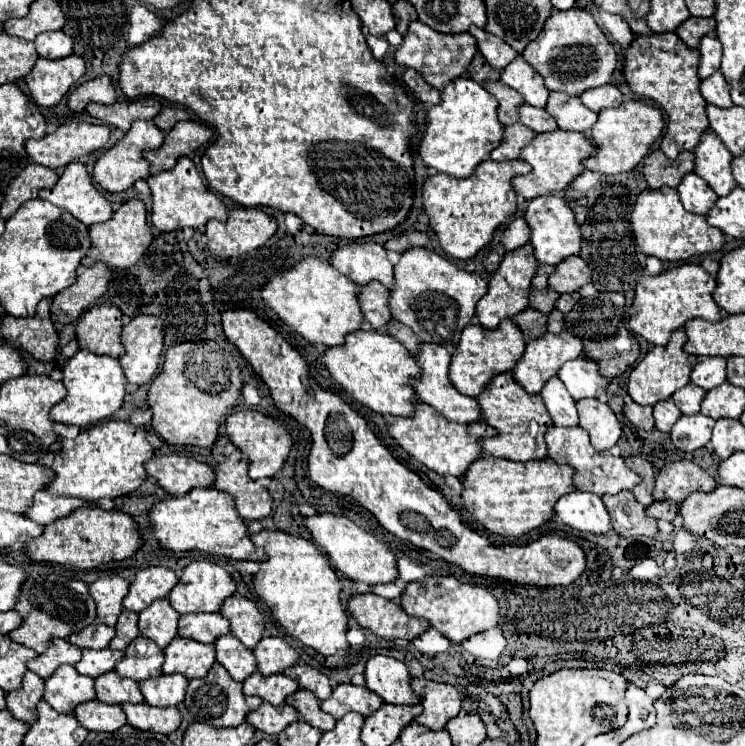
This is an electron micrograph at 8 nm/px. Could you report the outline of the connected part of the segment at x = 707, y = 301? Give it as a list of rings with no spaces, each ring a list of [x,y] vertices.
[[[685,263],[673,267],[657,277],[645,275],[639,279],[635,289],[635,301],[631,307],[629,327],[635,335],[641,335],[653,345],[667,345],[671,339],[671,331],[681,329],[687,319],[701,317],[705,321],[719,321],[723,319],[721,309],[713,301],[713,289],[717,287],[717,279],[711,277],[701,265]]]

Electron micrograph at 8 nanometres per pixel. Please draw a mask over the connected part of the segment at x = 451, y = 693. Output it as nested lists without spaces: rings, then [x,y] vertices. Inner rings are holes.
[[[413,679],[411,687],[421,697],[423,713],[415,719],[429,729],[443,729],[447,719],[453,719],[461,711],[461,697],[449,683],[435,683],[429,679]]]

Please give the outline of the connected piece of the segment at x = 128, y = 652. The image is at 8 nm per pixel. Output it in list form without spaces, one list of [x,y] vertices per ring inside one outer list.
[[[137,637],[135,643],[131,643],[125,649],[125,657],[117,663],[115,671],[121,677],[143,681],[159,677],[161,667],[163,667],[163,649],[157,647],[157,643],[147,637]]]

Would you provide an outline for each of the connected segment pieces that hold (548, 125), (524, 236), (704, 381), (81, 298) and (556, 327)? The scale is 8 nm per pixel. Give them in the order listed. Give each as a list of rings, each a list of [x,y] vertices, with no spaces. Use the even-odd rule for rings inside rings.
[[[523,105],[523,107],[519,107],[519,113],[521,113],[521,123],[531,127],[535,133],[549,133],[549,131],[559,129],[555,119],[545,109]]]
[[[517,217],[509,223],[509,227],[505,227],[503,231],[503,237],[501,237],[501,243],[507,251],[513,251],[525,243],[529,243],[529,237],[531,237],[531,229],[527,225],[525,219]]]
[[[701,359],[691,373],[691,383],[705,391],[719,387],[721,383],[727,381],[725,363],[727,363],[725,359]]]
[[[97,263],[93,267],[79,267],[77,281],[67,291],[53,297],[51,321],[67,325],[81,317],[99,297],[105,295],[111,281],[111,267]]]
[[[551,311],[549,313],[549,325],[547,325],[547,331],[551,331],[551,333],[561,333],[563,331],[563,321],[565,321],[565,317],[563,317],[563,313],[561,311]]]

